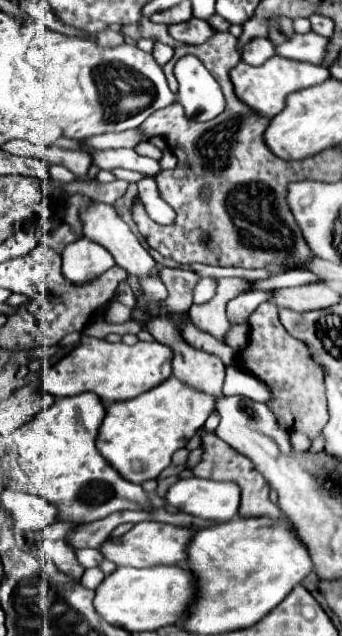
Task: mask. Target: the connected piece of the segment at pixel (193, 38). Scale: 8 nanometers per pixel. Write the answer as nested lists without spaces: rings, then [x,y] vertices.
[[[191,17],[189,21],[185,23],[177,23],[177,25],[169,25],[169,35],[179,41],[179,43],[187,43],[187,45],[199,45],[199,43],[205,43],[211,35],[213,35],[213,29],[209,27],[207,21],[203,19],[197,19],[197,17]]]

